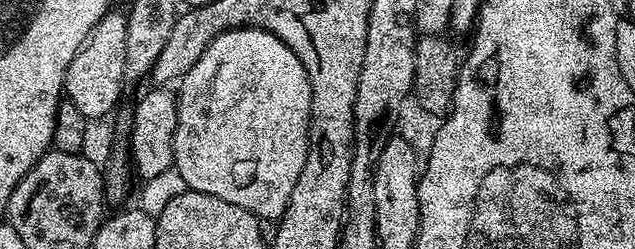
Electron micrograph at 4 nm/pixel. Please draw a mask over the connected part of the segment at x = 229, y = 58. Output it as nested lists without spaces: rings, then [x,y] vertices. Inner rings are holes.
[[[235,27],[232,31],[220,33],[220,37],[216,37],[211,41],[208,49],[204,49],[204,53],[200,53],[200,61],[196,61],[196,65],[192,65],[192,69],[188,69],[188,73],[182,76],[180,86],[182,88],[177,88],[176,91],[178,120],[176,121],[175,129],[173,170],[178,171],[180,177],[184,177],[189,190],[208,193],[212,197],[220,197],[220,201],[228,201],[232,205],[240,205],[240,209],[248,209],[262,221],[267,221],[266,219],[271,219],[271,221],[281,219],[283,213],[286,212],[288,201],[292,197],[292,189],[296,189],[296,180],[300,178],[300,169],[304,169],[304,161],[308,161],[308,149],[310,148],[310,82],[308,81],[308,73],[304,69],[304,65],[300,65],[300,57],[296,57],[296,53],[292,53],[292,49],[288,49],[288,45],[284,45],[284,41],[280,41],[280,37],[276,37],[270,31],[261,31],[255,27]]]

